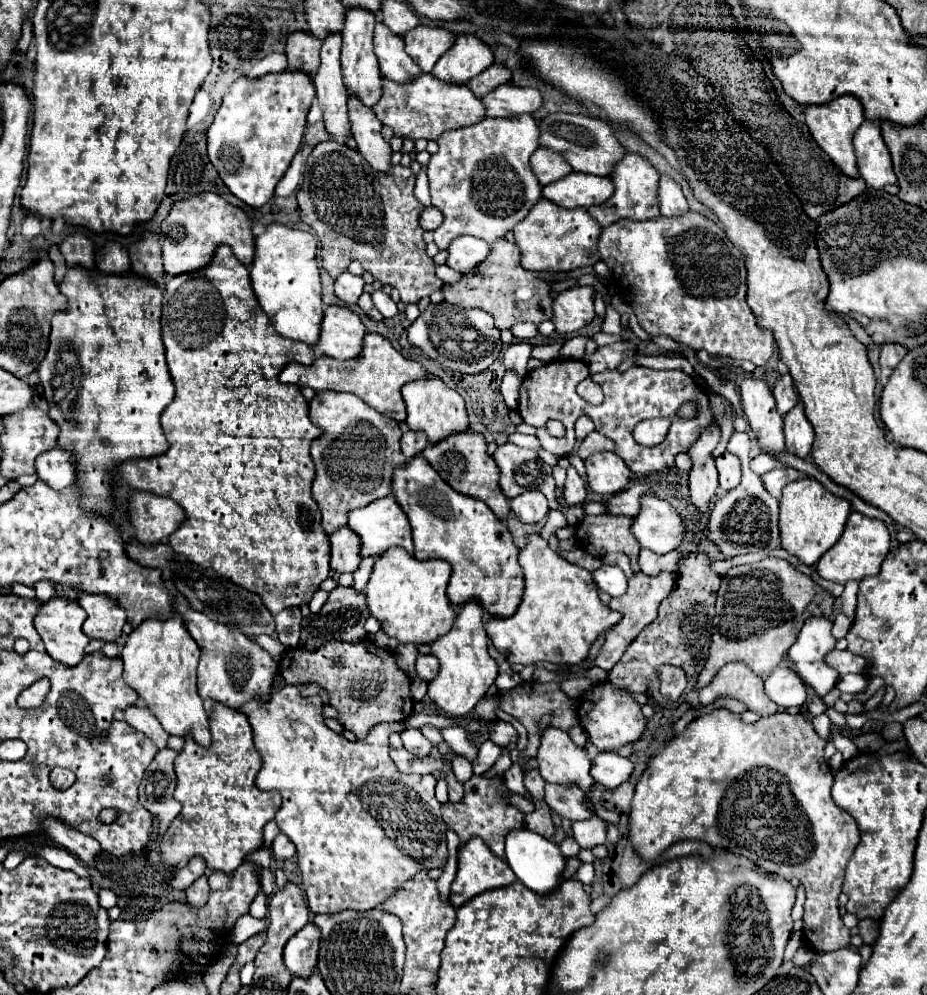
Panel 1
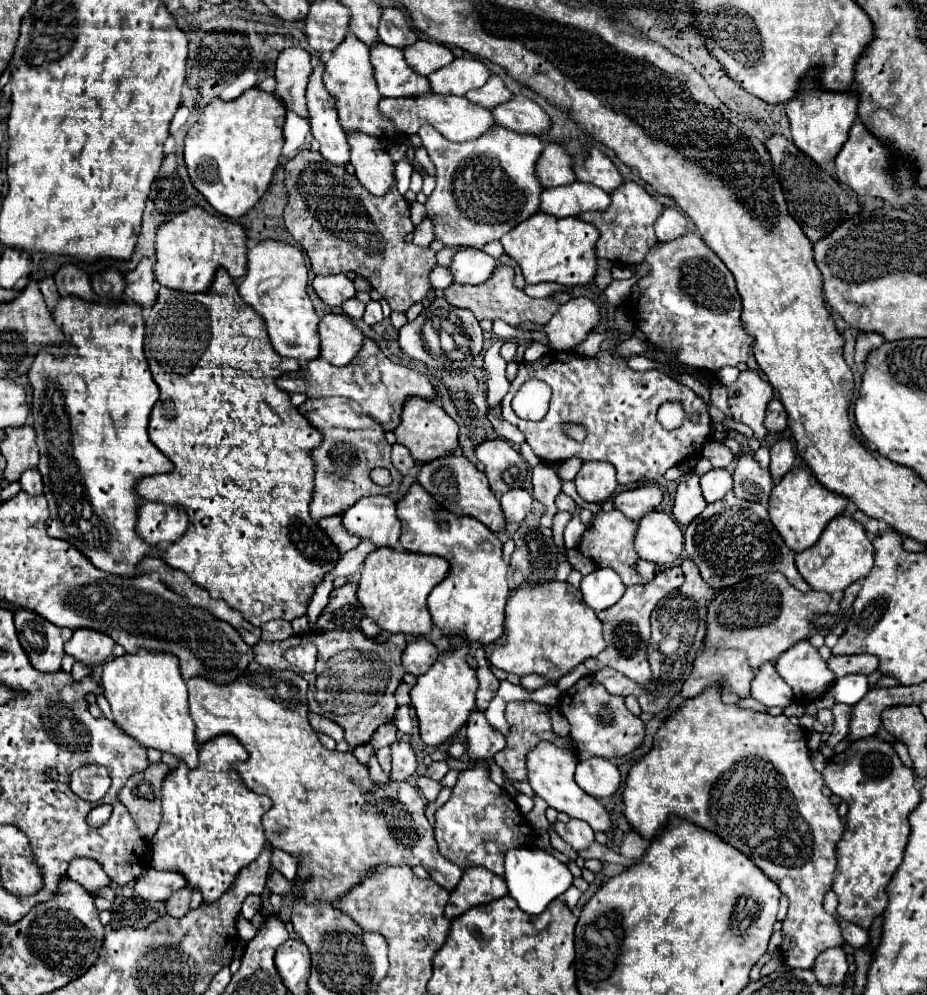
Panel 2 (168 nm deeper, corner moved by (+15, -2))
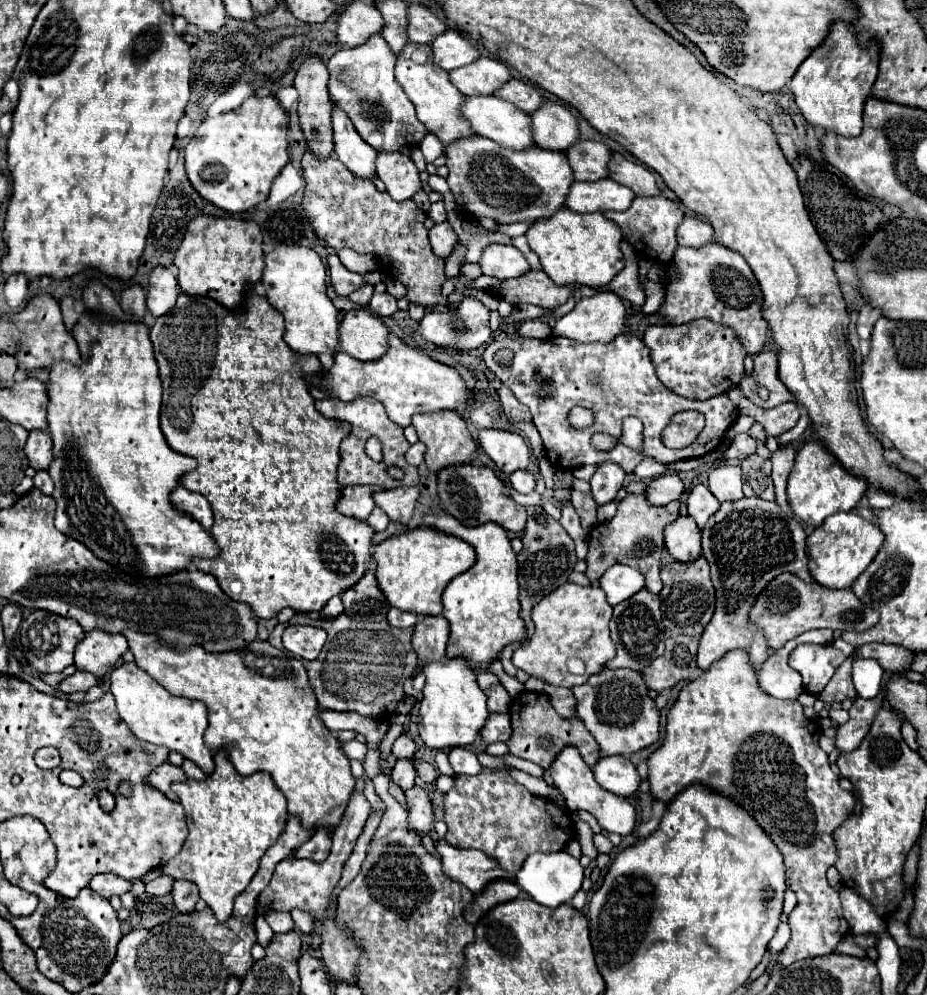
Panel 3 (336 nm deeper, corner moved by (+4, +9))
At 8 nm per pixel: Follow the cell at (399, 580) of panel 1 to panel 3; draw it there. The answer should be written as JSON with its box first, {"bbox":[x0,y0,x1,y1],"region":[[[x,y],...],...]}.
{"bbox":[372,526,476,616],"region":[[[430,526],[414,528],[380,544],[374,544],[372,554],[378,564],[376,578],[388,602],[400,610],[412,610],[428,616],[436,616],[442,612],[444,588],[452,578],[466,572],[476,562],[476,550],[468,542]]]}

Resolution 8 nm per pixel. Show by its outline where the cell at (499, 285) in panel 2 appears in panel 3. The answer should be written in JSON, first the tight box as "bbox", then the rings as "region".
{"bbox":[496,270,572,310],"region":[[[532,270],[520,278],[500,282],[496,294],[514,306],[534,304],[540,308],[554,310],[562,306],[572,292],[572,286],[556,286],[542,270]]]}

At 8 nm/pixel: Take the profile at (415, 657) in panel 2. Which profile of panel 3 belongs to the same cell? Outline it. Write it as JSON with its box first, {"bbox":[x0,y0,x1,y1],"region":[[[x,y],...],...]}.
{"bbox":[412,616,448,664],"region":[[[424,616],[414,626],[412,646],[422,664],[444,660],[446,658],[446,642],[448,642],[448,620],[438,616]]]}

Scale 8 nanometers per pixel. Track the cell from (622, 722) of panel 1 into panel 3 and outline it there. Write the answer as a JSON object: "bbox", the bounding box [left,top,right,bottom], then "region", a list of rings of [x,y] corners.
{"bbox":[572,668,660,758],"region":[[[604,668],[600,674],[588,678],[586,684],[572,688],[578,700],[578,718],[586,730],[600,744],[602,758],[606,756],[630,756],[642,748],[654,744],[660,736],[660,712],[654,700],[648,696],[648,686],[640,672],[630,668],[610,670]]]}

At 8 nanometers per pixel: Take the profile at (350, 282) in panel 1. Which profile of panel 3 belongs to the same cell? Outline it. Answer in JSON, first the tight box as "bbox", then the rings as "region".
{"bbox":[328,254,364,296],"region":[[[336,254],[328,256],[328,268],[330,268],[330,282],[336,290],[336,294],[340,294],[340,296],[348,296],[350,292],[354,292],[356,288],[360,288],[364,284],[364,276],[350,272]]]}

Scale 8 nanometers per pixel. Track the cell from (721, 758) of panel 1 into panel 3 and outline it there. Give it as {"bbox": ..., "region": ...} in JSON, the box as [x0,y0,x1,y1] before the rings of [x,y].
{"bbox":[648,650,854,968],"region":[[[730,650],[724,654],[724,658],[716,660],[708,670],[704,670],[694,682],[680,690],[678,700],[668,712],[664,744],[648,758],[648,780],[654,798],[668,802],[686,786],[702,782],[716,792],[730,796],[744,810],[748,810],[784,854],[784,864],[788,870],[786,884],[796,892],[798,904],[788,914],[792,938],[778,956],[780,968],[804,958],[832,954],[836,944],[848,932],[848,922],[842,918],[838,890],[828,884],[826,870],[836,862],[832,832],[850,816],[854,808],[854,794],[840,788],[838,774],[830,770],[828,756],[818,746],[820,732],[816,730],[820,730],[820,726],[804,716],[802,704],[798,700],[776,700],[758,686],[756,668],[750,664],[748,652]]]}

